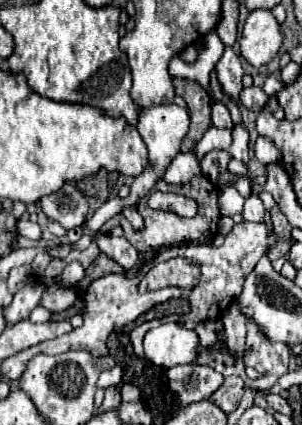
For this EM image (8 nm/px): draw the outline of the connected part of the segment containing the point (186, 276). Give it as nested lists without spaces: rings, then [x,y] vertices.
[[[173,257],[169,261],[157,263],[139,283],[139,293],[157,291],[163,287],[181,287],[195,289],[201,277],[201,269],[197,263],[185,261],[183,257]]]

